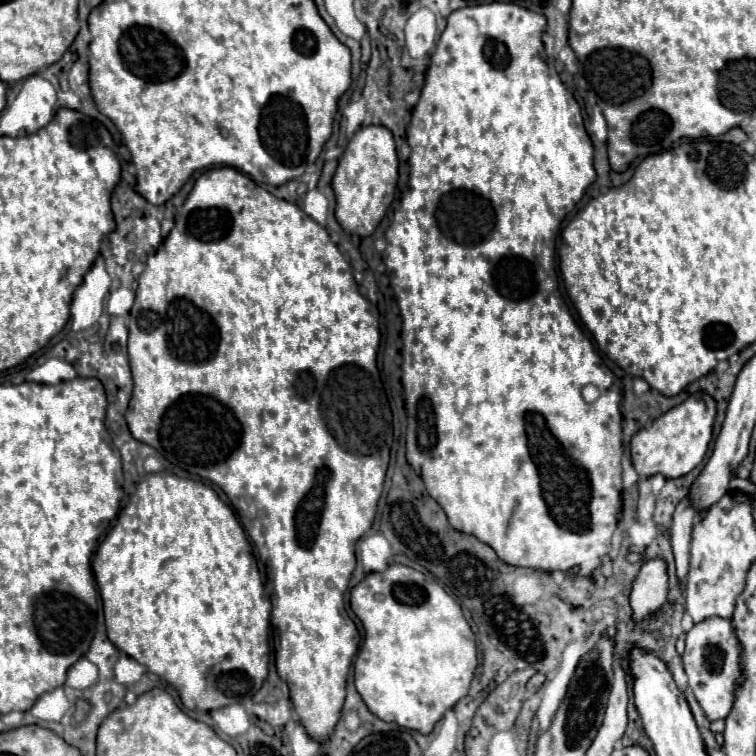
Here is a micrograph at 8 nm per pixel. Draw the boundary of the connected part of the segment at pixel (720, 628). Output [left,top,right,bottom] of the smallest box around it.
[682,618,740,720]

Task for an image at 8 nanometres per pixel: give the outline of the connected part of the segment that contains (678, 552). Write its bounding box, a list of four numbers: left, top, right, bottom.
[670,498,696,590]

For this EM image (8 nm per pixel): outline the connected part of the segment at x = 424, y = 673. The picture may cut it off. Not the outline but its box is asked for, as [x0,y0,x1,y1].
[350,564,478,734]

